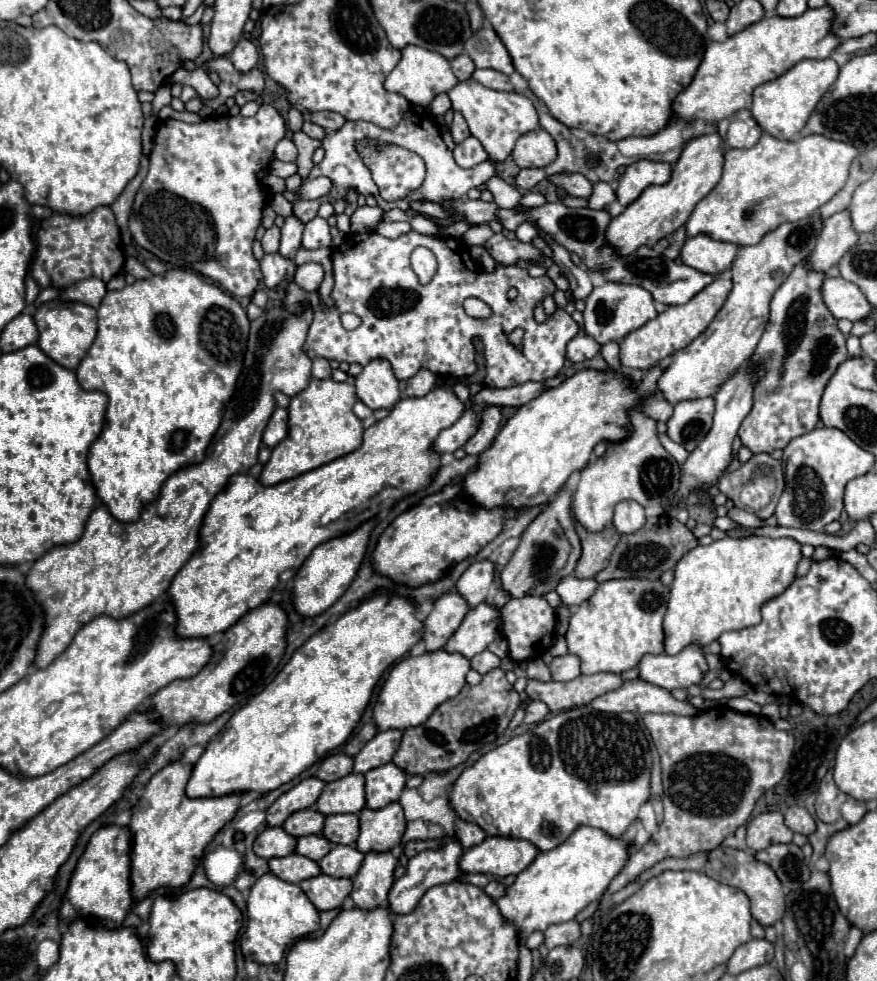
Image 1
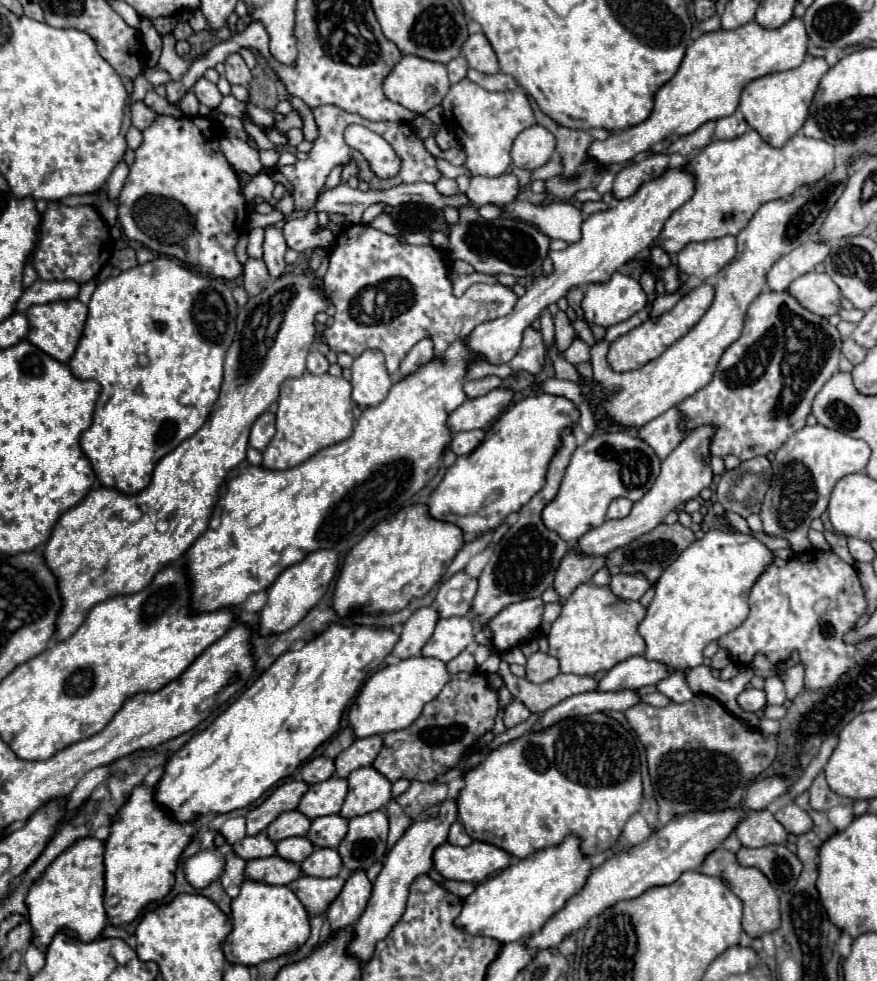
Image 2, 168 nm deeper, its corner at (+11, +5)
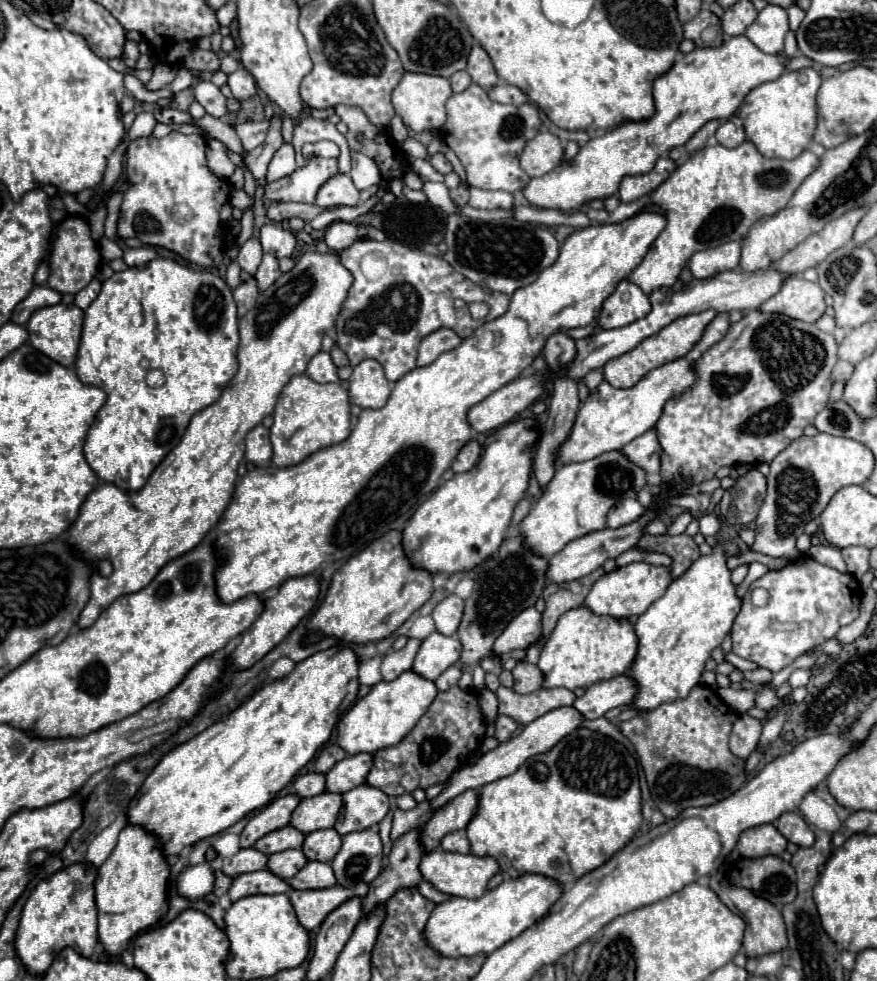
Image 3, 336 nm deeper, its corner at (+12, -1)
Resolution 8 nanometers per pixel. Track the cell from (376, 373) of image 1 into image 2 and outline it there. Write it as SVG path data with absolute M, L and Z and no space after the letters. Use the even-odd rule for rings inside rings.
M365 351L351 365L351 399L361 407L379 405L389 389L391 377L385 369L385 359L381 351Z

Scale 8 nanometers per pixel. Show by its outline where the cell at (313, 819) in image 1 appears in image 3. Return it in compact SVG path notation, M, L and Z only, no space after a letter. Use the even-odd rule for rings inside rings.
M286 825L282 829L276 829L274 833L268 833L266 837L258 839L258 843L254 847L266 855L272 855L272 853L286 851L286 849L300 849L302 841L304 841L304 833L292 825Z

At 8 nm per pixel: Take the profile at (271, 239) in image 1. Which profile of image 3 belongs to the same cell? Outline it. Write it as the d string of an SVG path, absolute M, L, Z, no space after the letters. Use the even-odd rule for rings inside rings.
M250 237L242 247L240 247L240 253L238 253L238 265L248 273L248 275L254 275L260 261L262 261L262 245L256 237Z

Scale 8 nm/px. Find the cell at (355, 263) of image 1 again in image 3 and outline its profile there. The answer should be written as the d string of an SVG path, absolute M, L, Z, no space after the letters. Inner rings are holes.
M358 239L356 243L352 243L340 253L340 263L352 273L354 283L342 305L342 315L336 319L336 335L338 335L336 343L348 355L352 367L356 367L360 361L368 357L376 359L384 367L388 381L398 381L400 377L404 377L408 371L416 367L416 351L426 335L446 327L446 329L454 329L458 337L470 337L482 323L504 315L510 303L510 299L504 293L496 293L496 291L484 293L480 285L474 285L472 281L456 273L444 259L426 255L418 249L408 249L394 241ZM476 301L486 303L490 307L490 313L482 319L482 323L472 319L468 311L468 305Z

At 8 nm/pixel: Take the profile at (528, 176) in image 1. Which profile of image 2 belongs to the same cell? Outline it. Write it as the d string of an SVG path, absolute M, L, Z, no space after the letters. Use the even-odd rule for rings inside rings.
M501 175L499 179L487 177L471 177L471 185L467 189L467 197L477 207L483 205L505 205L515 201L519 193L519 183L515 175Z

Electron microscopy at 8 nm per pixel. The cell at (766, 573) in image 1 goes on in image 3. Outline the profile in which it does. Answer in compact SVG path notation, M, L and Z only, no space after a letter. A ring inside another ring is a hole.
M716 541L710 555L700 555L690 569L674 579L666 593L654 601L646 613L636 621L636 635L640 641L638 655L628 675L638 683L638 695L634 707L640 711L652 711L662 703L684 699L694 685L698 685L712 649L720 647L724 637L730 633L742 599L736 595L732 583L732 571L726 561L740 555L740 547L732 541Z

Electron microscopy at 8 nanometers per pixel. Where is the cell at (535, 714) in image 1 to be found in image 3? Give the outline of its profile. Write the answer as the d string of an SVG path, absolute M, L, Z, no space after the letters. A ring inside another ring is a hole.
M498 715L496 719L496 739L498 741L508 741L518 729L518 723L512 717L506 715Z

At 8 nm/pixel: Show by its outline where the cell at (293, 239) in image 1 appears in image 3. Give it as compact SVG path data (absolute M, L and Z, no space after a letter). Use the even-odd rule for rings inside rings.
M266 253L258 271L256 271L256 275L254 275L256 281L258 281L260 291L266 291L280 275L282 275L282 271L278 269L278 259L272 253Z

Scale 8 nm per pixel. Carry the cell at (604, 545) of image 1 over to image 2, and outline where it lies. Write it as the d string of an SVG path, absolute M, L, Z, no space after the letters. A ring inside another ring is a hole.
M571 549L563 557L563 561L555 573L555 581L553 581L553 589L559 595L559 603L563 605L569 599L569 595L575 591L577 585L589 583L591 577L605 565L605 561L604 557L577 555L575 549Z

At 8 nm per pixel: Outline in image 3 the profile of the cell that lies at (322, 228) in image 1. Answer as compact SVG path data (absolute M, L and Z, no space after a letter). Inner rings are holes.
M264 225L260 229L260 243L264 253L272 253L278 259L290 257L296 247L296 237L292 231L282 229L280 225Z

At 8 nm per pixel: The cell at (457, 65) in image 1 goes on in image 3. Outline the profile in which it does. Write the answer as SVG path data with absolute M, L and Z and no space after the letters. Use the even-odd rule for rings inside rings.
M458 71L458 73L454 73L450 77L450 83L452 83L452 91L460 93L460 91L464 91L472 83L472 79L470 79L470 75L466 71Z

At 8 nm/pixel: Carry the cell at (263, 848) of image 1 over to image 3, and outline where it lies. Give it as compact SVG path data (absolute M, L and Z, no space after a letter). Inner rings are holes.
M248 847L248 849L240 849L232 857L226 857L222 871L228 877L236 877L240 873L250 873L250 871L266 869L266 865L268 865L268 855L264 855L262 851L258 851L254 847Z

